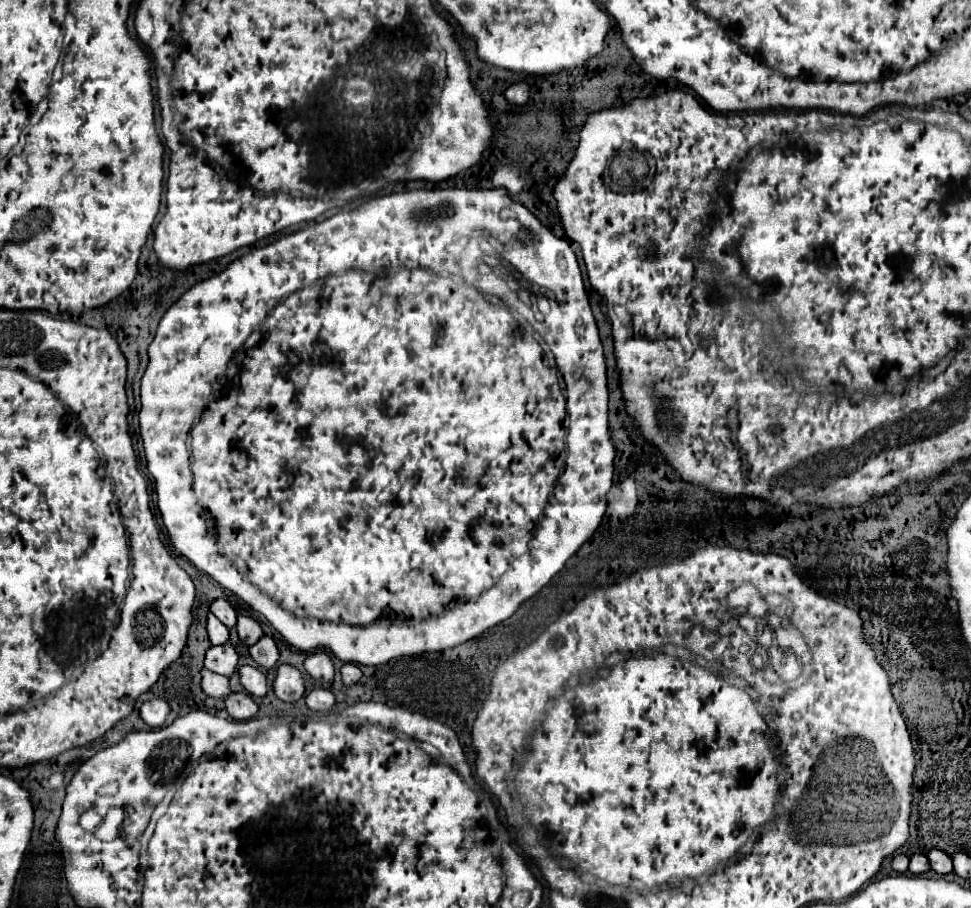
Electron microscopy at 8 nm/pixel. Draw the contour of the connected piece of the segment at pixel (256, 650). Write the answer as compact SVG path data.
M262 636L262 640L258 640L252 648L250 648L250 656L254 658L254 662L258 662L262 668L272 668L276 666L280 654L278 648L274 644L274 640L270 636Z

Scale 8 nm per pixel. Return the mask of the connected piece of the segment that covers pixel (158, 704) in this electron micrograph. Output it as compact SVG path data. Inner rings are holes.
M148 700L140 706L142 720L152 728L160 728L164 724L168 712L170 712L170 704L166 700Z

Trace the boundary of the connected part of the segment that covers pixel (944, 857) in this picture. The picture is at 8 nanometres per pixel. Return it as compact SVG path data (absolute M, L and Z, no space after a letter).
M930 850L926 856L928 856L930 866L932 866L934 872L938 872L938 874L950 874L950 872L954 872L952 858L946 852L942 852L942 850Z

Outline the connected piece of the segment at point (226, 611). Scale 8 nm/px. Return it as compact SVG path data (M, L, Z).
M216 600L210 604L210 612L222 622L226 624L228 628L234 628L236 626L236 620L238 620L238 614L236 610L226 602L226 600Z

